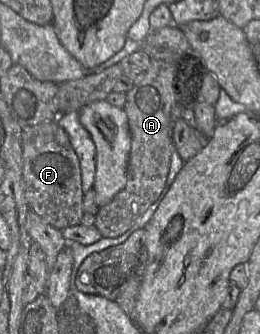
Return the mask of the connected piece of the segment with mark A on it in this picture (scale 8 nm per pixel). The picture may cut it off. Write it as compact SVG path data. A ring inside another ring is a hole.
M151 59L150 66L145 72L144 79L126 93L123 107L131 135L131 149L127 168L127 183L110 203L100 207L95 215L94 226L104 238L116 238L132 227L137 218L142 215L159 197L165 186L169 172L171 156L176 151L172 138L172 110L177 104L175 88L175 64L158 59Z

